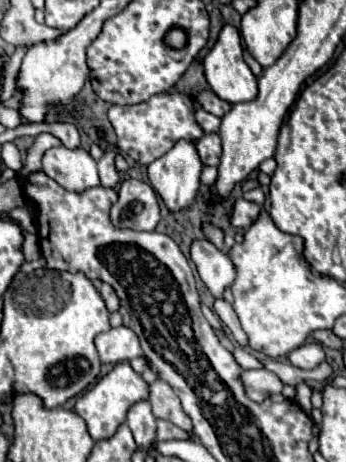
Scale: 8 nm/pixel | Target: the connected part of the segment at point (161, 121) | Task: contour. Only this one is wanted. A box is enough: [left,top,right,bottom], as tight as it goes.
[109,94,203,164]

